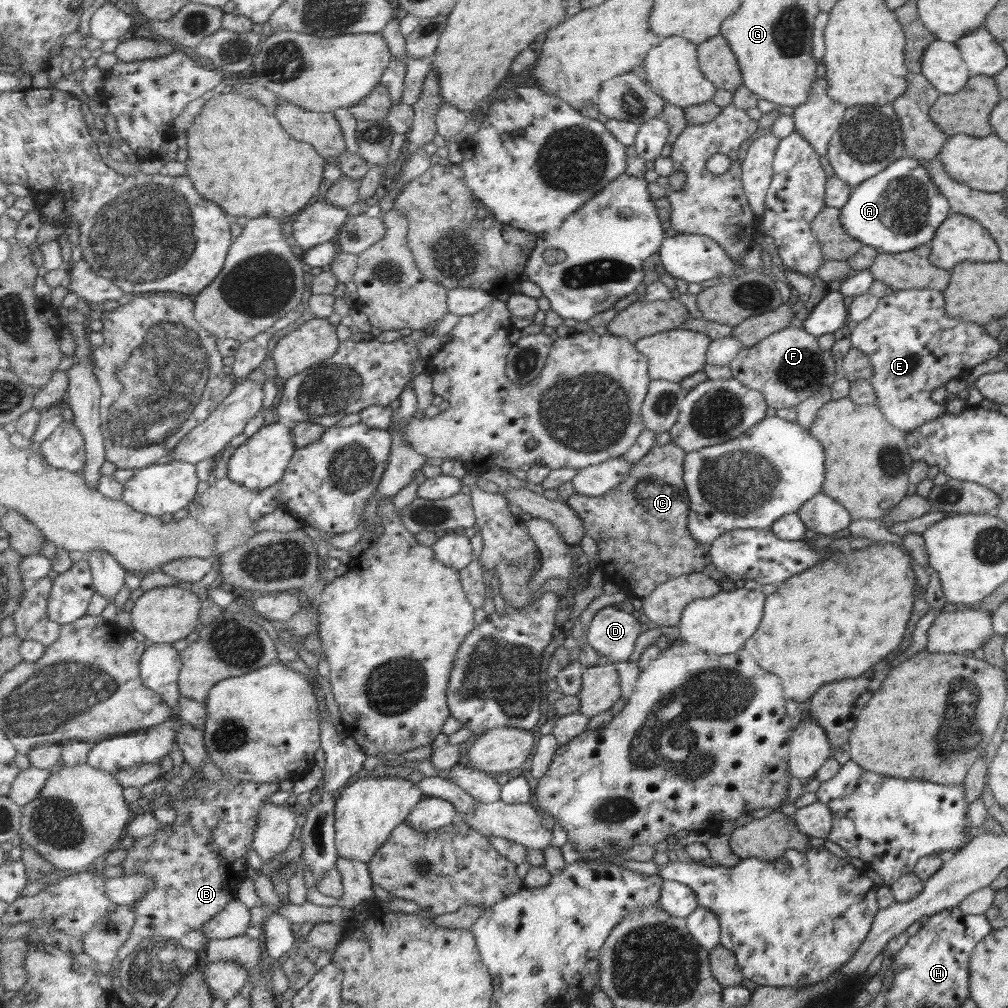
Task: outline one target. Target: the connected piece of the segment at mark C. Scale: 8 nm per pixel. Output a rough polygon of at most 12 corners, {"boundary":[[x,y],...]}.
{"boundary":[[656,445],[604,496],[568,499],[606,579],[643,600],[710,564],[689,452]]}

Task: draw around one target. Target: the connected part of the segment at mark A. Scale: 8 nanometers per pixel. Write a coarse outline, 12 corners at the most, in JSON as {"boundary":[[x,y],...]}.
{"boundary":[[926,168],[857,184],[847,234],[880,253],[928,244],[951,213]]}

